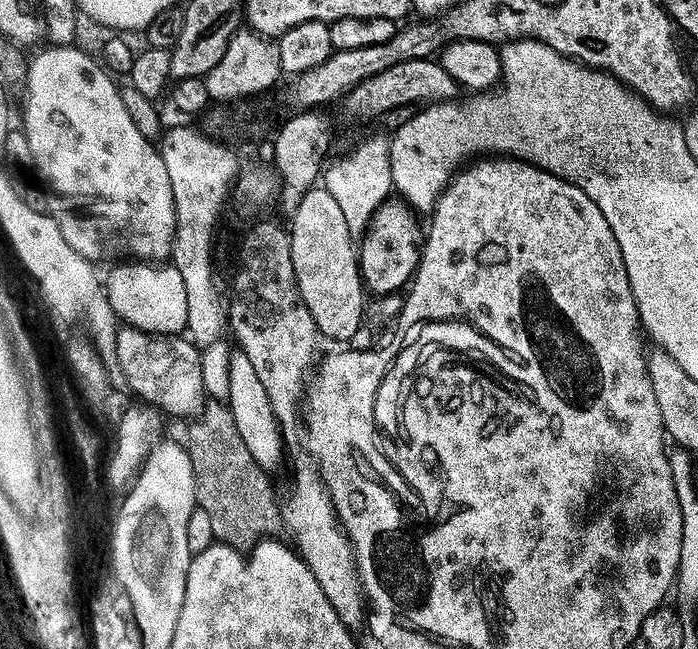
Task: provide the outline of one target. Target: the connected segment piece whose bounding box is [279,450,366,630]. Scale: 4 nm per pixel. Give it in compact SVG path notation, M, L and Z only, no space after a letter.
M301 450L293 454L292 484L296 488L290 489L279 501L283 531L292 535L291 543L295 551L304 559L306 566L310 566L314 578L318 578L318 586L322 586L322 594L326 594L330 606L334 606L338 618L348 629L356 630L366 620L366 597L360 587L356 555L343 525L336 517L334 502L311 452Z

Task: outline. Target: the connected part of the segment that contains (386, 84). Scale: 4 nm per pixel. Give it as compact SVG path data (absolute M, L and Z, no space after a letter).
M437 59L407 60L398 62L398 66L390 66L390 70L382 70L382 74L374 74L368 80L354 86L343 97L342 105L344 104L346 119L376 122L380 116L403 104L426 106L430 103L451 103L461 92L461 86L444 70Z

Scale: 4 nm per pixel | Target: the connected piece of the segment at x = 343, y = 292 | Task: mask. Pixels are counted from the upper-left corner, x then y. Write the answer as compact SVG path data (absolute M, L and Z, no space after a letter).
M314 186L290 213L290 220L292 220L292 224L290 223L292 261L302 302L306 302L306 310L310 310L316 329L325 341L348 340L359 330L364 316L366 320L366 304L364 308L366 289L363 280L360 279L358 248L352 232L346 226L346 217L342 215L338 202L334 202L334 197L323 186Z

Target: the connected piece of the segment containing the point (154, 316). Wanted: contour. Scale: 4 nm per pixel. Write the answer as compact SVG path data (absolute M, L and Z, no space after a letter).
M120 262L117 268L106 272L106 295L110 306L116 311L117 317L125 325L136 327L144 332L158 335L172 335L183 333L187 329L187 306L185 287L178 270L168 262Z

